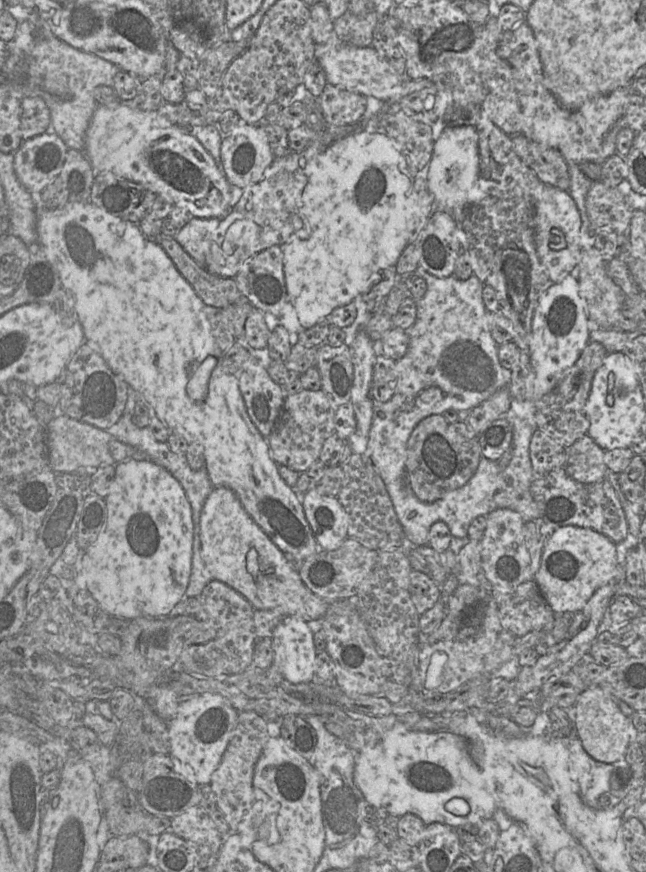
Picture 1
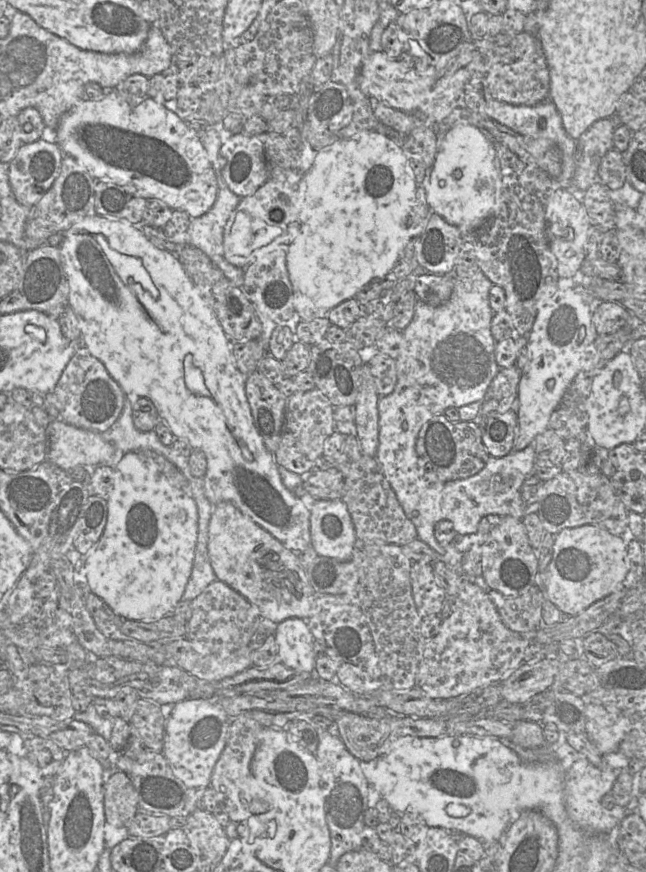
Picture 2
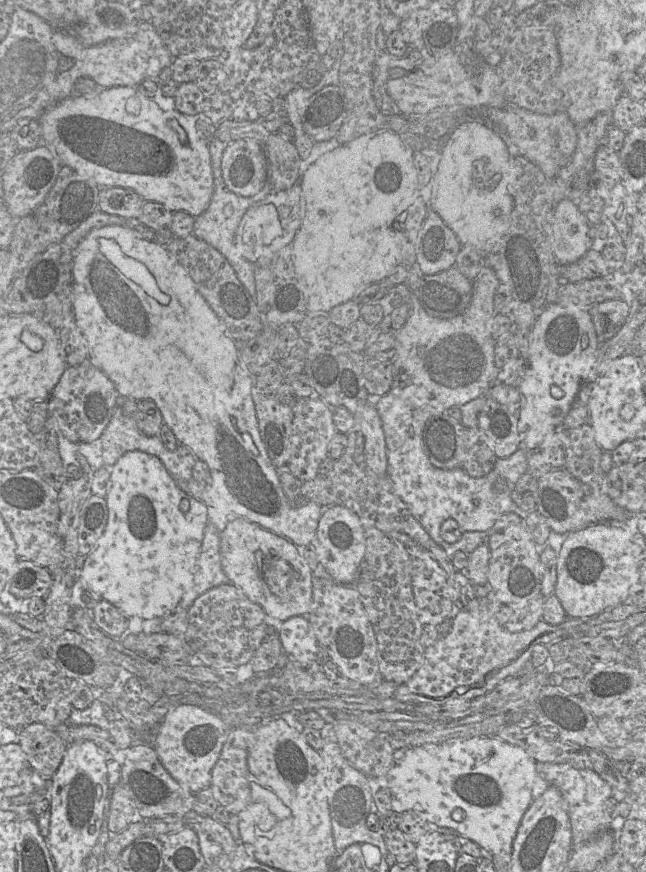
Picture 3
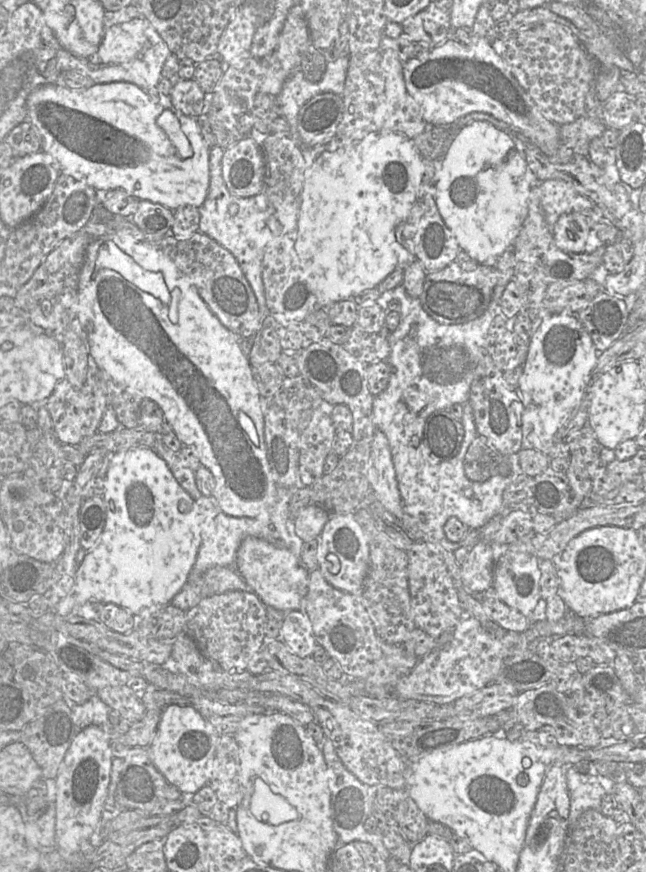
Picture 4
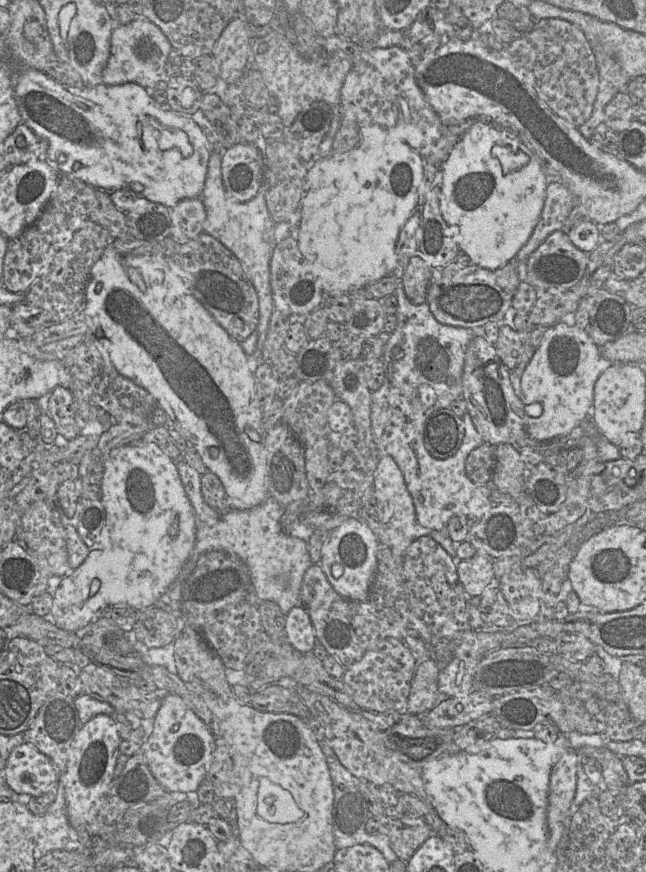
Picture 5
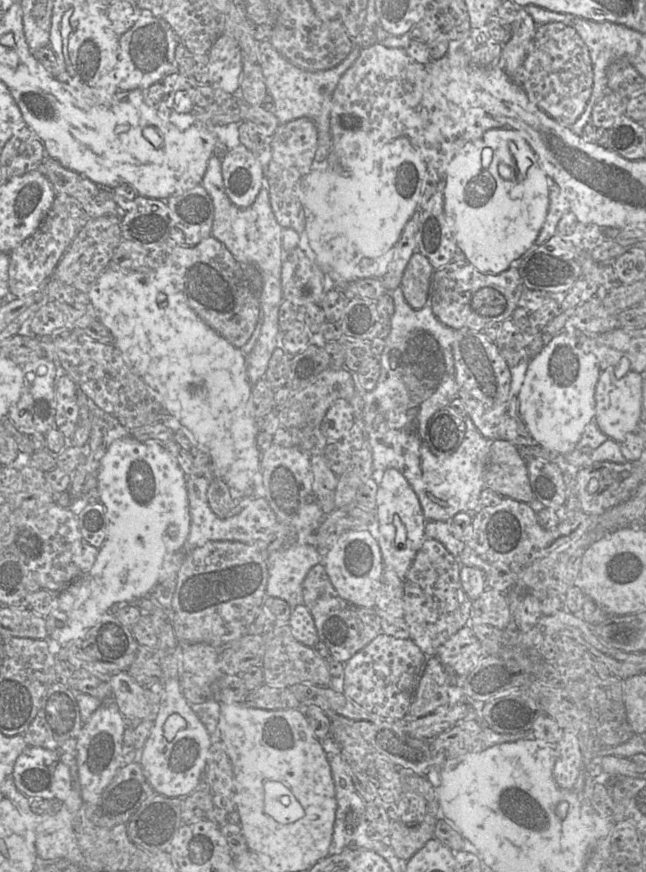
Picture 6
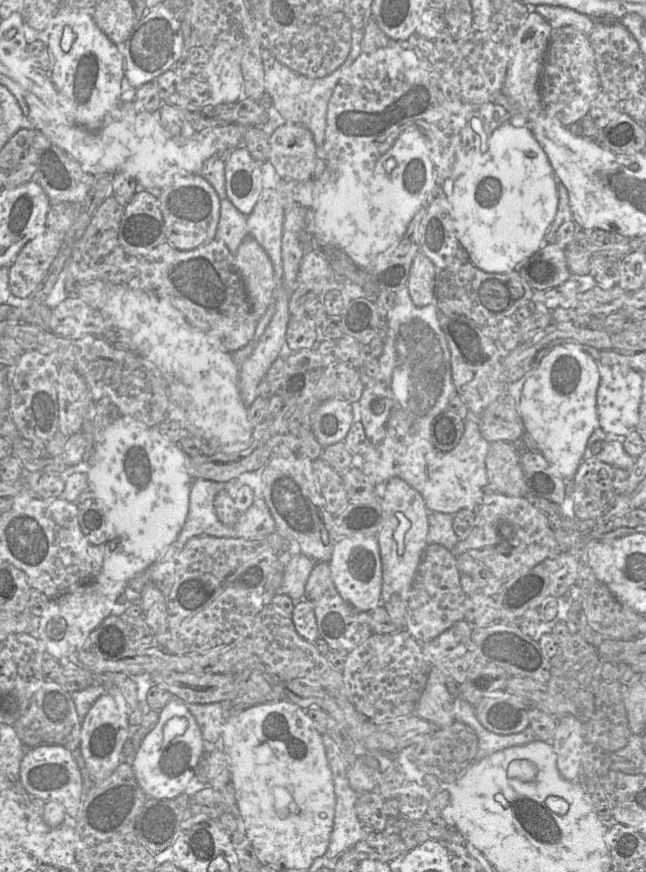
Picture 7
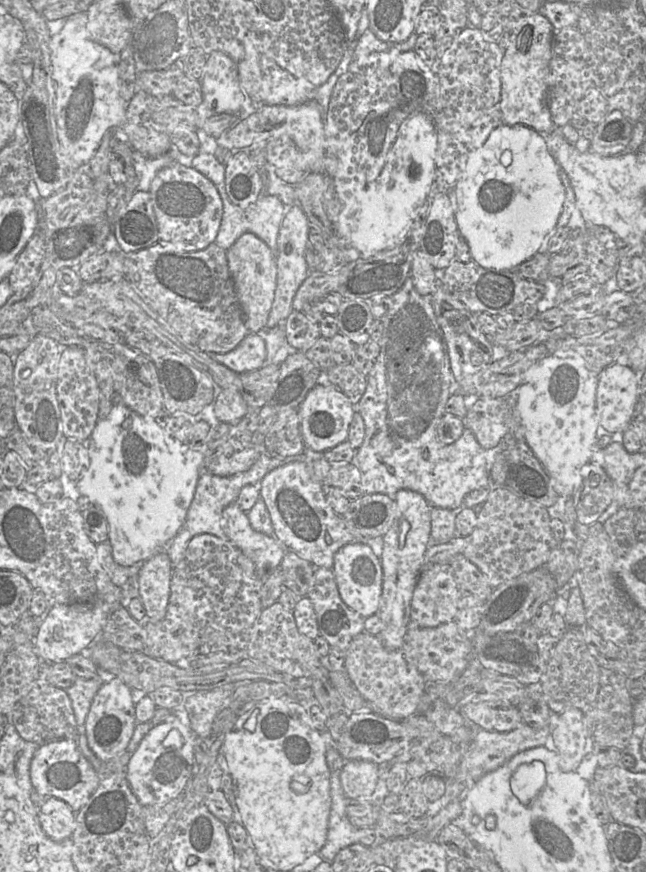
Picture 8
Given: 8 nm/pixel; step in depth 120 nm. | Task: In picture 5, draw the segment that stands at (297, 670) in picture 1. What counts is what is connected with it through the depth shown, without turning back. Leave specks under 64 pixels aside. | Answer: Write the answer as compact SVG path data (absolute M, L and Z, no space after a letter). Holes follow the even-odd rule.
M296 606L287 613L285 639L302 654L312 653L318 643L309 614L302 606Z

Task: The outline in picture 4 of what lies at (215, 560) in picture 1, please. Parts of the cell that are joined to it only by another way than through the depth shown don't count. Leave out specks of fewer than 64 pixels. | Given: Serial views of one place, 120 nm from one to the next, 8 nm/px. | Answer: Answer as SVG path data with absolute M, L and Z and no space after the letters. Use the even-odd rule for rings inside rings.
M247 537L238 548L235 569L265 606L287 612L305 612L310 570L289 547L257 537Z

